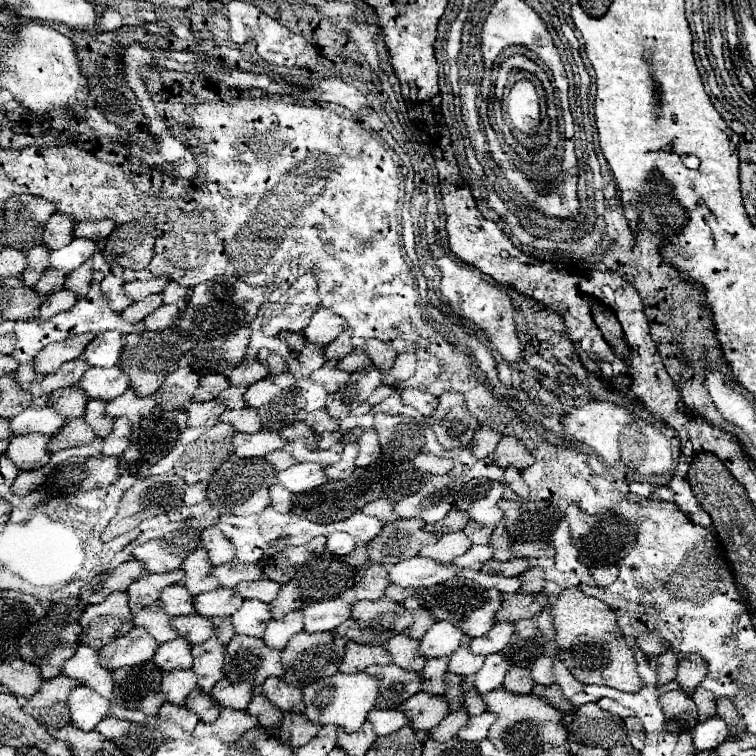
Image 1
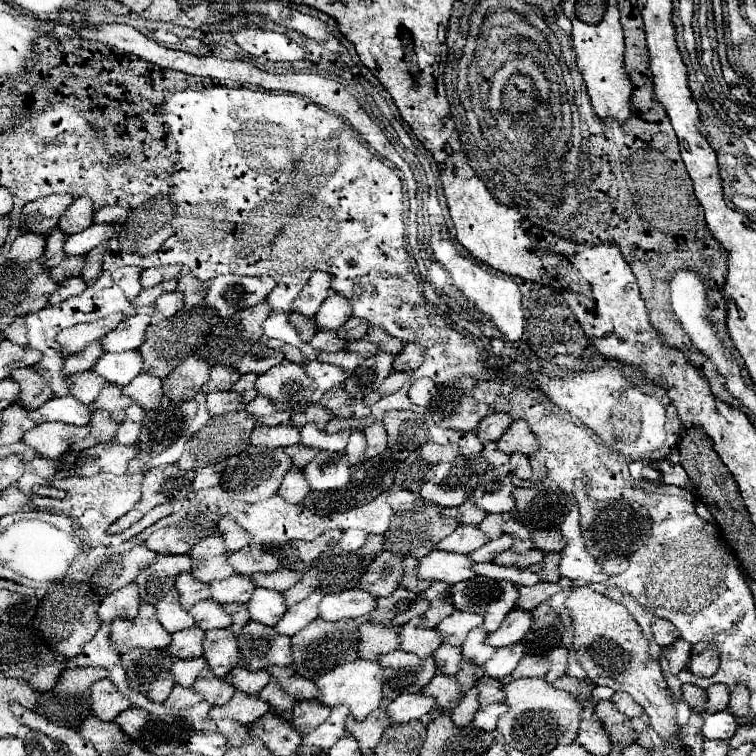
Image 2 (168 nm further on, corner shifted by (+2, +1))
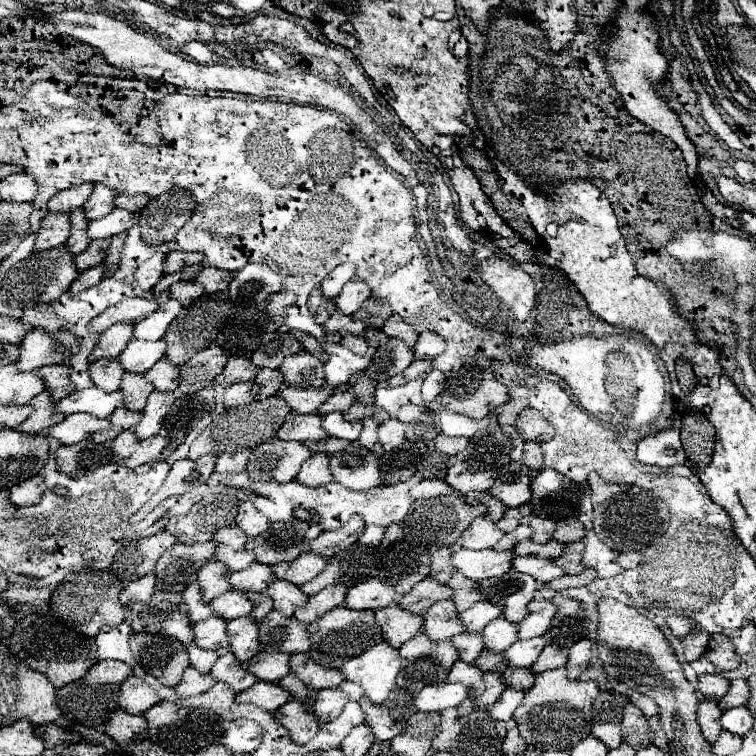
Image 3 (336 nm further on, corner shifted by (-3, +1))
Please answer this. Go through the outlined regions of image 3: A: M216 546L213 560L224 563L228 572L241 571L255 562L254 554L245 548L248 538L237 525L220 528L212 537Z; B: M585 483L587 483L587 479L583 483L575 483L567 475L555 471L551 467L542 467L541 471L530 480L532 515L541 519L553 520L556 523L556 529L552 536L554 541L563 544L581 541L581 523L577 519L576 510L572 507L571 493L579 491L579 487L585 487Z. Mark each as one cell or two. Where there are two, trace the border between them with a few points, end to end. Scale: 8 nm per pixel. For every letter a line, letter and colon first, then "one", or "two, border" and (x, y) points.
A: one
B: one

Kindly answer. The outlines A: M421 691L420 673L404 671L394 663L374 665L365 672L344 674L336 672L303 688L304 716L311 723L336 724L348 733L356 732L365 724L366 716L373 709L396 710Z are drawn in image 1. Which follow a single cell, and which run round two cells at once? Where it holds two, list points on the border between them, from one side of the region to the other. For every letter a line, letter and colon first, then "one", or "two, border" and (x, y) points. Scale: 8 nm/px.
A: two, border (364, 672), (372, 675), (378, 683), (377, 695), (374, 700), (375, 708)

